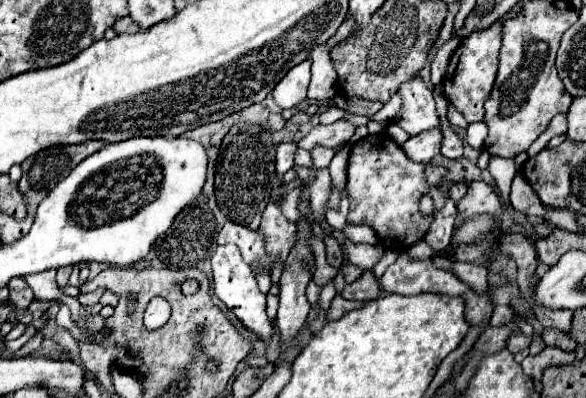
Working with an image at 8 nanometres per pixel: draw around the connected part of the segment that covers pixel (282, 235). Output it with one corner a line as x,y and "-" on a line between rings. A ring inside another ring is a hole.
277,199
269,201
269,205
265,207
259,229
267,237
267,249
273,255
273,259
281,257
285,261
291,247
293,247
293,243
295,243
297,227
295,227
295,223
289,223
283,217
283,213
281,213
281,209
277,205

